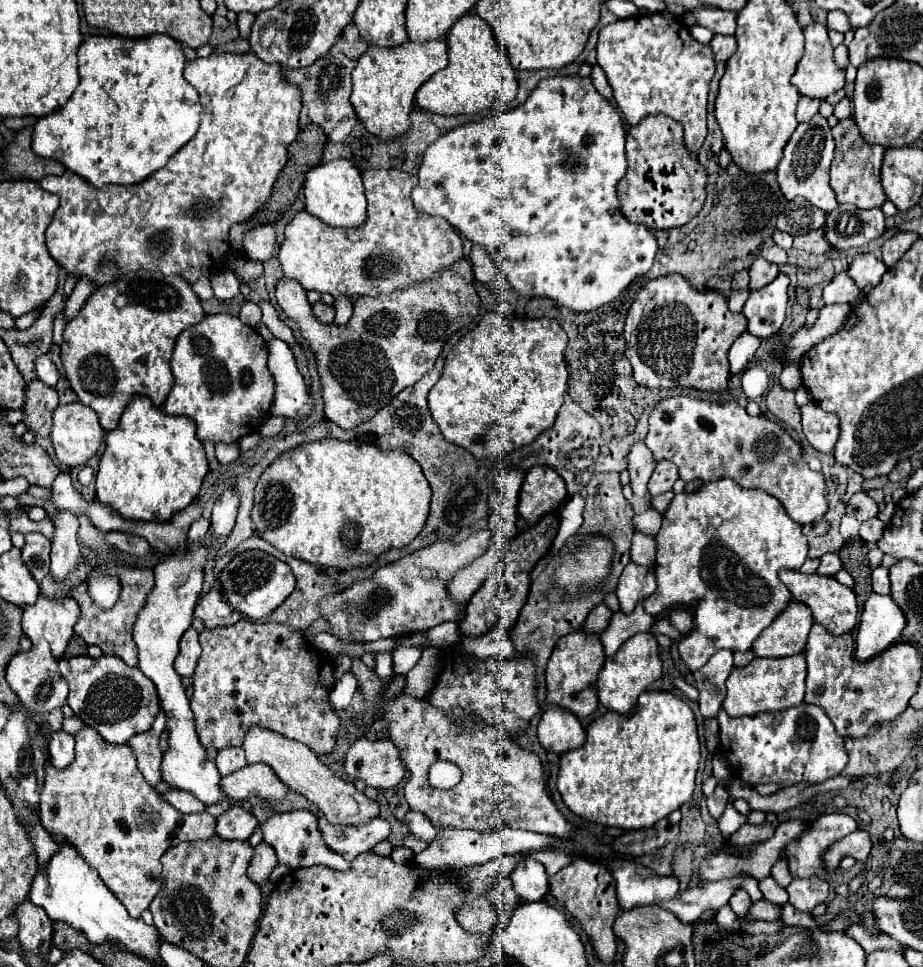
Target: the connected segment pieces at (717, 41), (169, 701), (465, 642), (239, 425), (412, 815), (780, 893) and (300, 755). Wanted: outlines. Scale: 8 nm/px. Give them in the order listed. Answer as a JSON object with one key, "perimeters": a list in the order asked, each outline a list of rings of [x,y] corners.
{"perimeters":[[[[714,35],[710,47],[714,49],[716,61],[728,61],[736,51],[736,39],[732,35]]],[[[204,539],[196,543],[194,549],[184,549],[172,553],[168,559],[160,561],[154,567],[154,589],[148,593],[144,607],[138,611],[138,619],[134,621],[132,639],[138,649],[140,671],[152,679],[156,685],[156,693],[160,699],[160,707],[168,717],[168,747],[162,757],[162,781],[180,789],[194,793],[204,803],[218,803],[226,799],[220,791],[220,773],[214,761],[208,759],[206,747],[198,741],[198,733],[194,729],[194,713],[190,709],[190,699],[186,697],[186,689],[182,685],[182,677],[174,671],[174,659],[178,655],[178,643],[184,631],[192,625],[192,611],[198,603],[198,595],[202,591],[204,581],[204,567],[210,555],[210,543]]],[[[496,625],[482,637],[462,637],[462,647],[476,657],[514,657],[514,645],[504,625]]],[[[206,315],[198,325],[182,331],[176,341],[170,361],[176,381],[164,401],[164,411],[168,415],[190,417],[196,423],[196,435],[200,441],[236,443],[242,437],[256,433],[264,419],[270,415],[270,405],[274,401],[274,377],[268,371],[266,359],[268,345],[256,333],[256,329],[244,325],[234,315]]],[[[408,811],[406,819],[404,819],[404,827],[428,843],[438,835],[438,827],[434,827],[428,817],[424,817],[422,813],[416,813],[416,811]]],[[[772,877],[760,881],[760,891],[768,901],[784,901],[784,887],[780,887]]],[[[252,727],[246,735],[244,741],[244,751],[246,751],[246,761],[252,763],[266,763],[274,769],[278,779],[288,785],[292,791],[302,793],[308,801],[320,807],[322,815],[330,823],[342,823],[342,825],[358,825],[374,819],[378,815],[378,801],[368,799],[362,791],[356,789],[352,781],[342,779],[336,775],[326,763],[322,763],[306,745],[286,739],[274,731]]]]}

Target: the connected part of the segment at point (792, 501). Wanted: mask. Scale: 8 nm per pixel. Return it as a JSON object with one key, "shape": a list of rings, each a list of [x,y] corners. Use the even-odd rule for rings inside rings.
{"shape":[[[686,395],[660,401],[650,415],[646,447],[652,451],[656,461],[672,461],[678,467],[678,477],[686,483],[694,479],[710,483],[730,477],[744,489],[762,489],[774,495],[786,513],[800,525],[814,523],[828,511],[824,475],[814,473],[806,463],[802,463],[796,441],[778,423],[764,415],[750,417],[736,401],[720,405],[690,399]],[[780,451],[784,451],[788,461],[778,461],[776,465],[772,459]]]}

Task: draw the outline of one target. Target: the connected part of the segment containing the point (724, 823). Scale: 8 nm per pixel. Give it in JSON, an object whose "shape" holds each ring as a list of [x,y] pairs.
{"shape":[[[728,801],[728,805],[726,805],[722,817],[718,819],[720,835],[722,835],[724,839],[730,839],[732,833],[736,833],[736,831],[740,829],[740,825],[744,825],[744,823],[746,823],[746,815],[740,815],[740,813],[734,809],[734,805]]]}

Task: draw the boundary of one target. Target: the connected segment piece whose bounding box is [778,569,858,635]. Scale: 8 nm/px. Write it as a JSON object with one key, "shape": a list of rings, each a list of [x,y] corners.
{"shape":[[[782,569],[778,573],[780,581],[788,587],[788,591],[792,593],[792,599],[804,603],[810,607],[812,617],[816,623],[824,625],[824,629],[832,635],[842,635],[842,633],[850,633],[856,623],[858,623],[858,605],[856,605],[856,595],[850,587],[840,585],[834,577],[824,577],[818,573],[812,575],[804,575],[800,571],[790,571],[790,569]]]}

